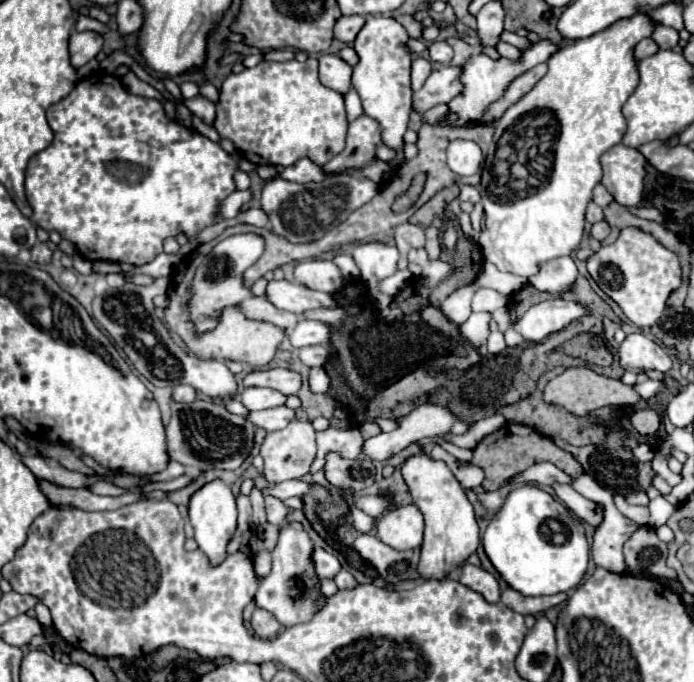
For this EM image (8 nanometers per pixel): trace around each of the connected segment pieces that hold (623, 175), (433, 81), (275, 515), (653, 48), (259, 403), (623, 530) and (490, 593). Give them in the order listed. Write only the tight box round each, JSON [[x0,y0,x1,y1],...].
[[601,144,645,206],[413,66,463,114],[265,496,287,526],[633,38,659,62],[241,388,285,410],[573,474,639,572],[459,564,499,602]]

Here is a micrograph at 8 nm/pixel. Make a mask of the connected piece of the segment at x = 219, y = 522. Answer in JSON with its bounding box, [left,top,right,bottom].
[189,478,237,564]

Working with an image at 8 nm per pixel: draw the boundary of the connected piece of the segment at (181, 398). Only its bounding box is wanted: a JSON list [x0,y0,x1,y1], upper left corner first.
[173,386,197,402]

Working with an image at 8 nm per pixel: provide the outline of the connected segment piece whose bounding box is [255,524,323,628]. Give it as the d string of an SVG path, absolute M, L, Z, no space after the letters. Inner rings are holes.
M285 524L279 532L279 542L273 550L271 572L267 578L259 582L259 590L255 594L255 604L263 610L273 612L275 618L287 628L293 624L311 620L311 616L319 610L319 604L323 604L323 594L319 592L319 578L315 576L311 562L307 560L307 556L311 556L311 548L313 548L313 542L309 540L301 524ZM297 582L305 584L305 588L299 594L299 598L293 598L291 590L293 586L297 586Z

